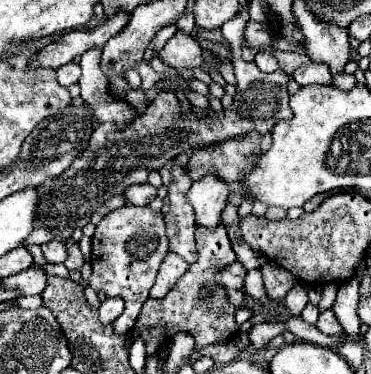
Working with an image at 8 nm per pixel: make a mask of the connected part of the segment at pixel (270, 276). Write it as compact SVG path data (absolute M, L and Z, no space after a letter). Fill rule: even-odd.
M268 261L260 269L262 269L262 279L264 279L266 293L274 301L282 301L286 297L286 293L296 285L294 275L290 271L286 271L284 267L276 267L274 263Z

